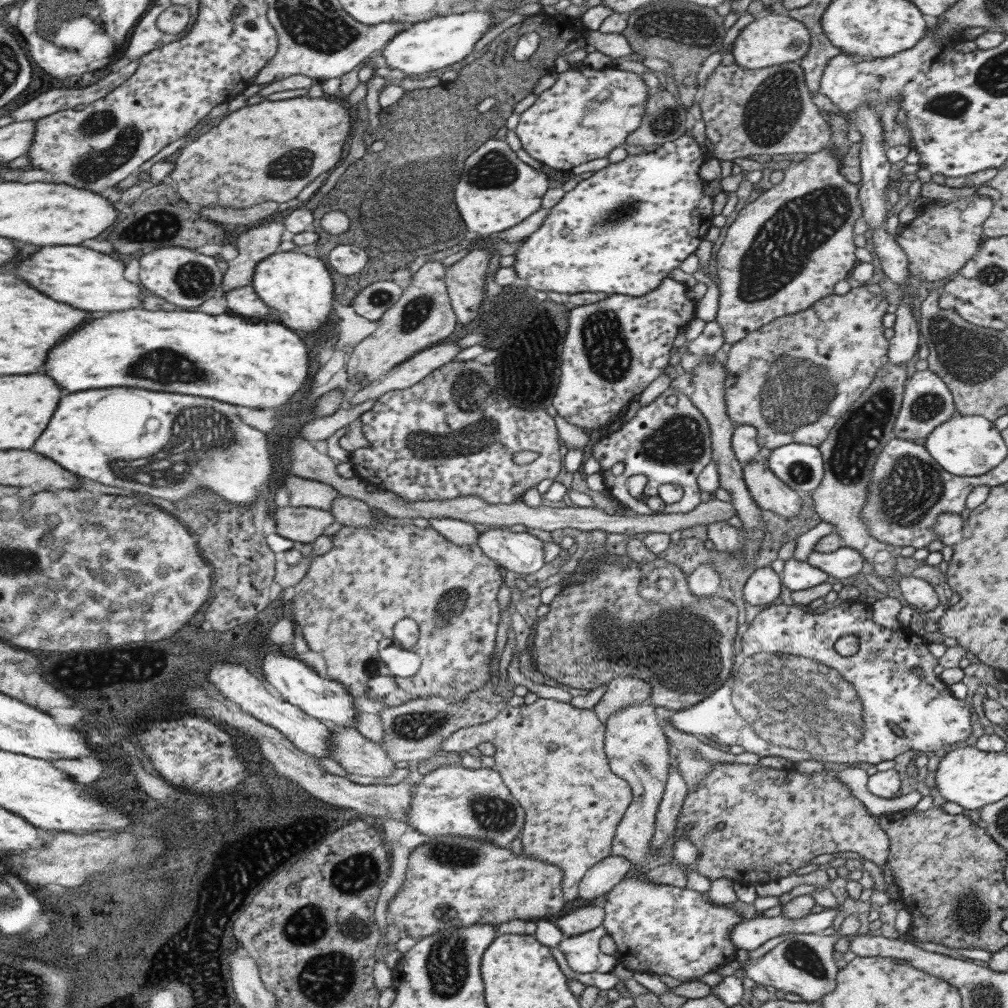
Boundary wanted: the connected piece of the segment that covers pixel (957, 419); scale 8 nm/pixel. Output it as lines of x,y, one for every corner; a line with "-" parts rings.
955,415
949,420
939,424
939,427
935,427
931,433
927,434
924,439
923,448
927,450
927,454
931,456
932,460
935,460
936,464
939,464
943,471
953,476
981,476
985,472
989,472
991,468
995,468
997,464
1000,464
1007,456
1007,450
1003,440
1001,439
999,430
994,428
994,424
991,421
983,418
983,416
977,415

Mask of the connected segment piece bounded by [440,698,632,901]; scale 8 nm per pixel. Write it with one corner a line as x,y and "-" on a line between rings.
539,698
529,705
523,704
518,707
511,707
506,704
491,720
489,720
489,722
456,730
453,734
444,738
443,742
440,742
441,750
447,751
448,753
458,753
461,752
461,750
467,751
469,748
476,747
482,742
490,742
493,744
494,765
491,768
500,774
503,784
508,788
511,796
521,805
524,812
524,825
520,832
522,854
530,856
535,860
540,860
541,862
554,864
562,872
561,888
563,900
565,901
577,898
579,881
582,879
584,872
610,854
615,829
632,799
632,792
629,785
622,778
615,776
608,767
607,757
603,746
604,729
604,724
599,722
591,708
577,708
570,703

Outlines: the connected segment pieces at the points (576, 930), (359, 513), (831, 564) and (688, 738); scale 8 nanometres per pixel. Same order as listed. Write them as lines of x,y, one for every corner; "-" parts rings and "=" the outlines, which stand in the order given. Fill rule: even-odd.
597,904
581,906
557,918
556,926
559,928
563,938
579,936
583,932
589,932
601,926
603,922
604,911
=
338,495
331,503
329,512
335,522
342,526
352,526
353,528
365,528
374,526
377,520
373,519
370,508
361,501
351,497
=
845,546
825,553
811,550
807,556
806,564
819,568
834,579
845,579
859,573
864,562
864,558
855,549
=
663,720
663,729
669,747
674,753
676,768
682,776
688,790
696,788
704,779
704,776
718,762
739,763
739,764
756,764
760,759
759,756
752,752
743,752
732,754
715,749
699,741
695,735
680,731
673,728
669,722

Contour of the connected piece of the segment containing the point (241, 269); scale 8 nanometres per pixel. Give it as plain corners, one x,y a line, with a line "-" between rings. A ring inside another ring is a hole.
281,217
253,228
247,228
237,241
236,256
229,260
225,273
222,274
221,288
224,294
232,288
249,285
254,266
259,260
269,256
278,248
279,237
284,231

